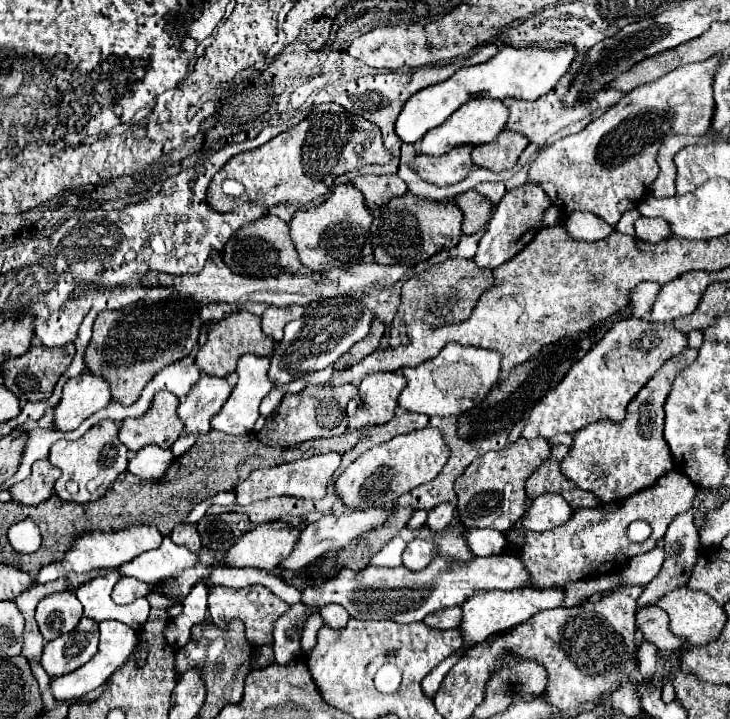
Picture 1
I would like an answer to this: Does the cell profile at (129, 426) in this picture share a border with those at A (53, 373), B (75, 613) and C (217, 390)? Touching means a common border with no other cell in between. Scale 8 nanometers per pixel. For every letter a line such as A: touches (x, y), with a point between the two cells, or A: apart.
A: apart
B: apart
C: touches (180, 418)

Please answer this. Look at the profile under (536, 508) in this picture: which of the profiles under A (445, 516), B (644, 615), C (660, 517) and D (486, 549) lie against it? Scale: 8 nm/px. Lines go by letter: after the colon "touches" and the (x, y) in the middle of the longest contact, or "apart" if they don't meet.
A: apart
B: apart
C: touches (547, 529)
D: apart

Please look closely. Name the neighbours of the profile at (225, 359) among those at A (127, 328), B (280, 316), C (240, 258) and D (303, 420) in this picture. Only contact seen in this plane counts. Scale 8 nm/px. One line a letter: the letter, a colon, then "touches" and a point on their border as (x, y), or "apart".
A: touches (196, 346)
B: touches (264, 332)
C: apart
D: apart

